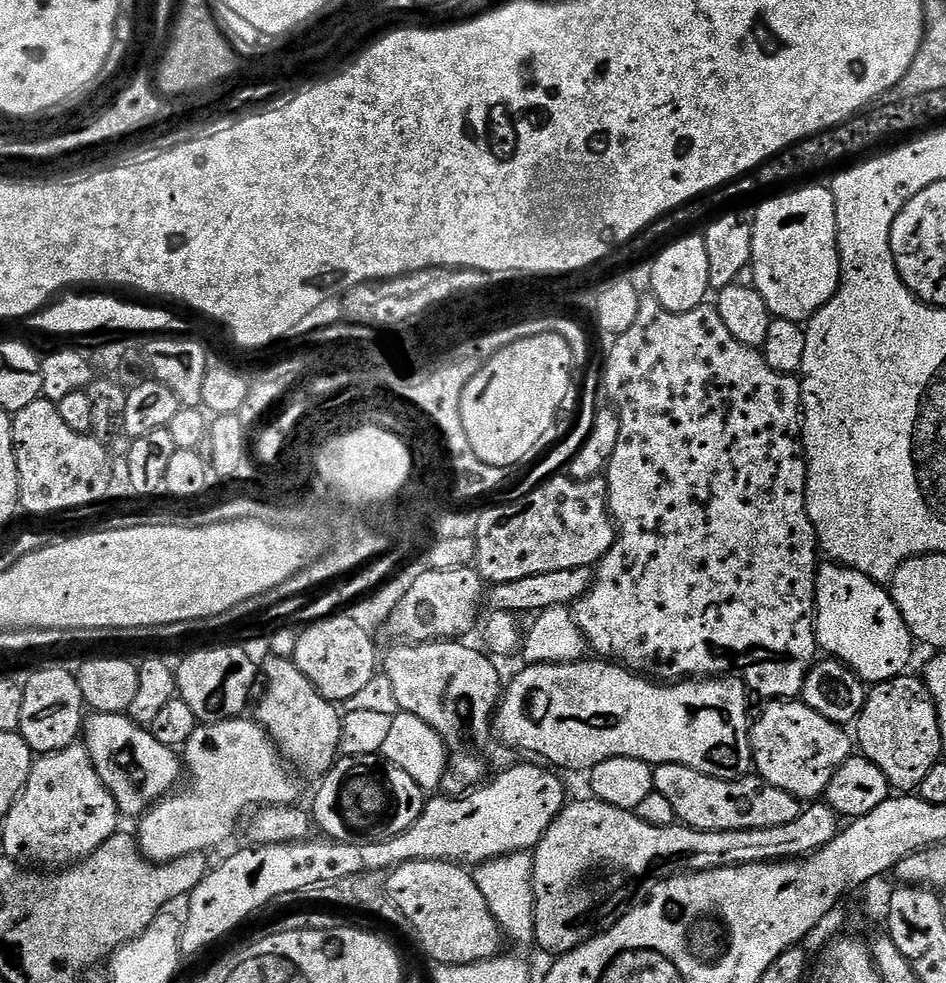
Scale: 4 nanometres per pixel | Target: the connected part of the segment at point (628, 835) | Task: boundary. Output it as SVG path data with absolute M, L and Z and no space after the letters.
M595 798L587 799L576 800L573 804L572 801L565 803L558 818L554 818L550 830L546 830L546 834L536 845L532 857L532 893L536 895L534 944L542 951L549 952L549 957L552 958L565 956L579 944L585 944L593 936L611 928L618 919L618 913L625 907L624 895L627 894L628 887L638 883L648 871L660 872L668 864L669 873L687 874L705 872L711 868L795 860L811 856L835 839L842 829L841 817L824 802L809 803L800 811L798 818L794 818L794 822L786 822L782 826L703 832L697 828L686 828L679 822L665 828L646 826L646 822L637 818L635 811L610 806Z

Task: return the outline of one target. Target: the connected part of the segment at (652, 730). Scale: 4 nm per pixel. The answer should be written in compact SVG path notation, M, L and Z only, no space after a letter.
M583 658L576 663L567 664L529 664L521 667L516 680L507 681L500 697L499 707L494 717L494 732L503 743L519 749L521 753L533 752L541 761L547 762L553 769L569 768L572 772L590 770L610 758L638 758L642 762L653 766L658 764L681 764L690 766L702 774L711 776L733 775L732 767L736 764L736 739L740 736L740 712L748 708L749 697L746 695L746 685L743 679L735 675L723 678L685 678L679 682L653 682L615 662L609 662L603 658Z

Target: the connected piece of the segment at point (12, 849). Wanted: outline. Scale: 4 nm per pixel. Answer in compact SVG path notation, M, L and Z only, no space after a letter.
M77 742L66 746L66 750L46 752L35 757L30 778L22 790L22 794L14 802L10 814L6 818L6 826L2 829L4 836L3 855L15 860L21 866L39 866L44 870L63 870L71 865L79 864L102 842L117 835L116 828L122 821L122 814L102 778L98 778L98 770L94 770L94 762L90 758L83 743Z

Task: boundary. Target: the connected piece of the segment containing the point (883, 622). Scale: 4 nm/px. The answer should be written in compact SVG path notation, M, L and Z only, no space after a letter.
M824 562L816 569L816 643L821 649L824 648L829 657L835 658L842 664L847 664L861 680L869 685L881 684L887 680L893 680L895 676L905 675L909 671L908 663L912 660L912 647L914 641L912 639L912 631L906 626L906 622L902 618L902 614L898 610L898 606L892 601L892 593L883 583L871 580L866 574L862 574L853 568L845 568L843 564L835 562Z

